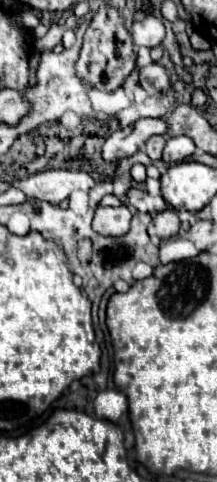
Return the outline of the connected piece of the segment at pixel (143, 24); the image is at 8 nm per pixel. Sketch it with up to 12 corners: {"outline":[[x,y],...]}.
{"outline":[[156,16],[132,24],[136,46],[154,48],[164,38],[164,24]]}

